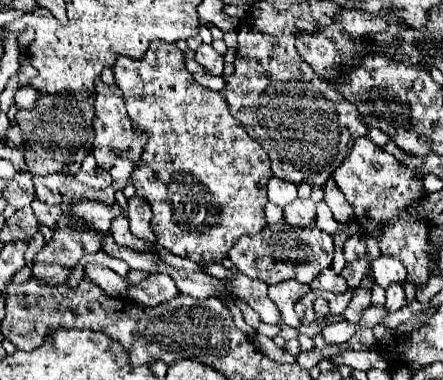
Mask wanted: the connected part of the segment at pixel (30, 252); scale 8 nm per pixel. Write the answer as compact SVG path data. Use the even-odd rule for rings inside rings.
M38 231L30 238L29 243L29 248L27 248L25 258L27 258L27 260L33 260L33 258L35 258L35 252L37 252L39 248L43 248L43 244L45 244L43 234Z

